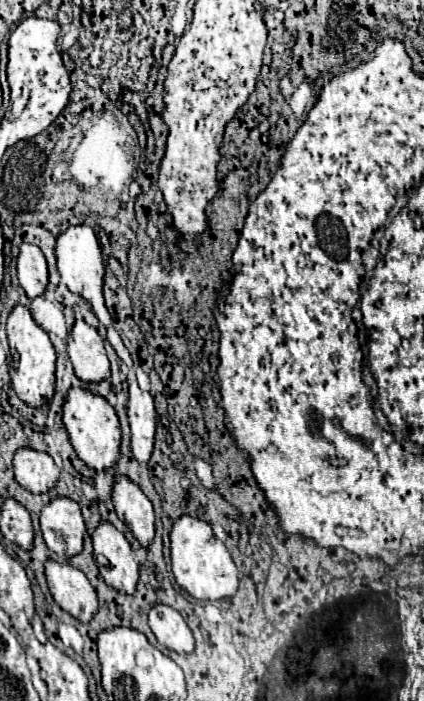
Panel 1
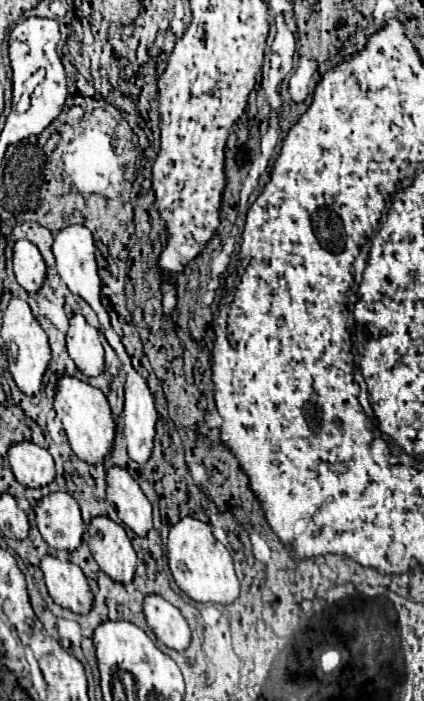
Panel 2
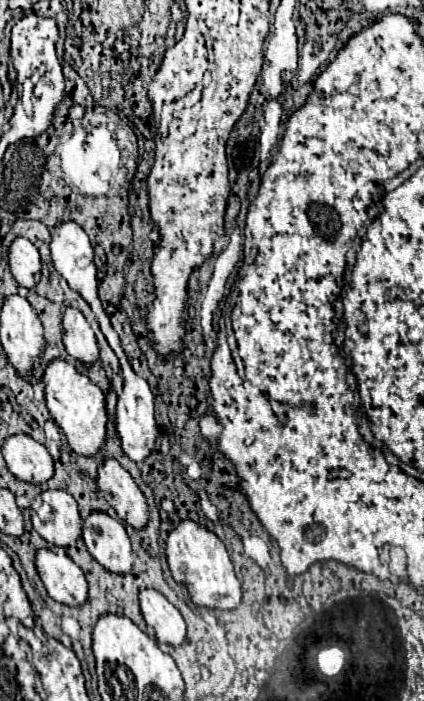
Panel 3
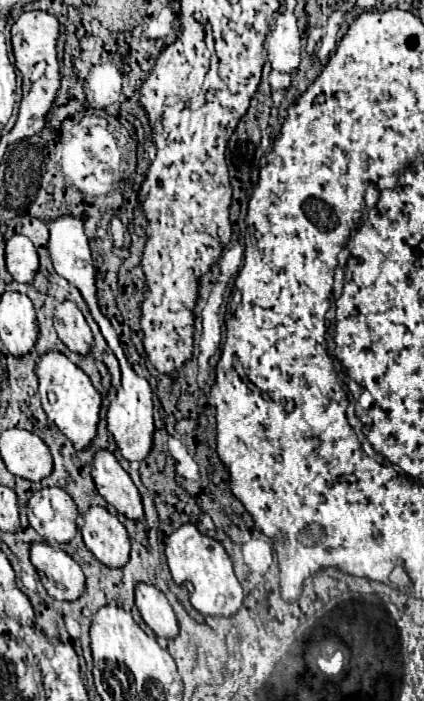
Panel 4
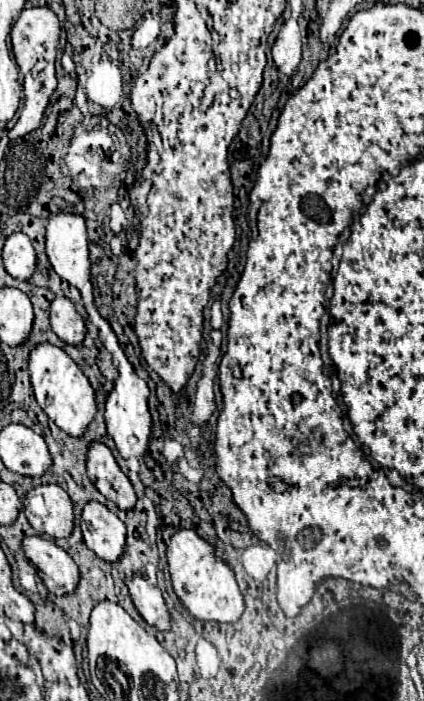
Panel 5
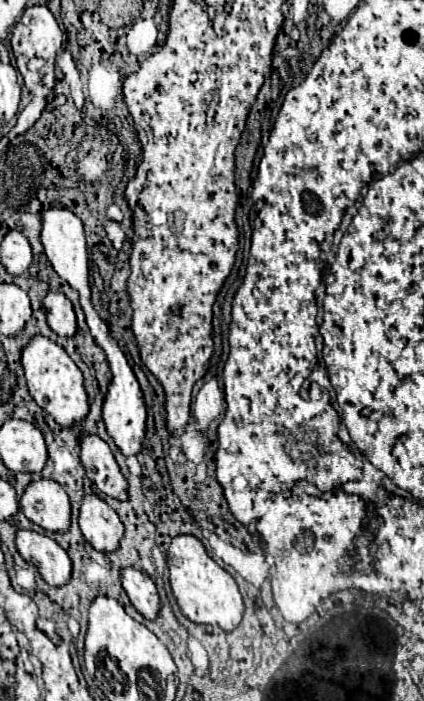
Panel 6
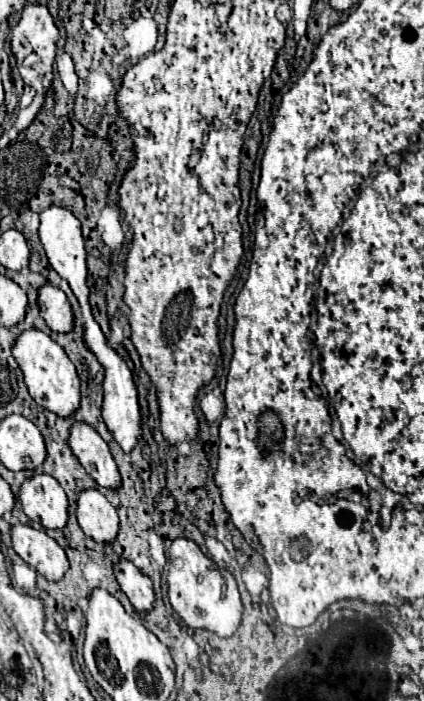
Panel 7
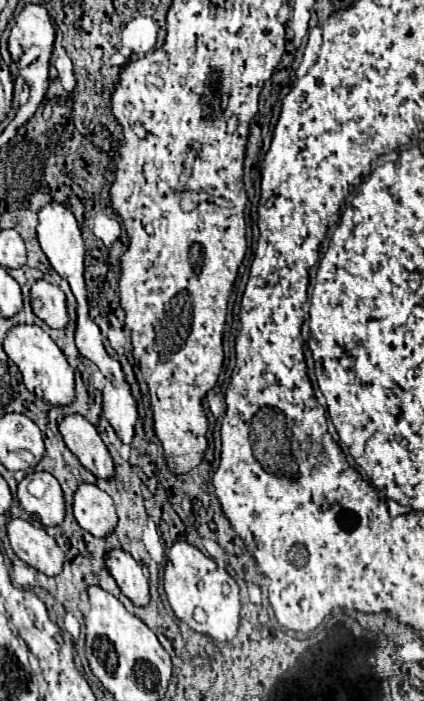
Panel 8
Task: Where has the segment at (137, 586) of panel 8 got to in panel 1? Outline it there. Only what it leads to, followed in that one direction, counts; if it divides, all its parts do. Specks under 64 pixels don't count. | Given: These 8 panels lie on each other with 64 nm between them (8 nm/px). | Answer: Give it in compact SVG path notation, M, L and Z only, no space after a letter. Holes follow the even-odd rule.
M164 604L152 606L148 614L148 624L156 640L168 650L178 654L190 654L194 650L194 634L174 608Z

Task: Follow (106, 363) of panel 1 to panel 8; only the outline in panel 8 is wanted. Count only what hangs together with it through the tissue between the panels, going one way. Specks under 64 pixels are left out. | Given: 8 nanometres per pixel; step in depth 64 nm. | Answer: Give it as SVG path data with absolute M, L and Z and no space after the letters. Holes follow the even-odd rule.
M38 280L32 286L32 310L50 328L62 330L68 326L66 296L58 286L54 286L46 280Z

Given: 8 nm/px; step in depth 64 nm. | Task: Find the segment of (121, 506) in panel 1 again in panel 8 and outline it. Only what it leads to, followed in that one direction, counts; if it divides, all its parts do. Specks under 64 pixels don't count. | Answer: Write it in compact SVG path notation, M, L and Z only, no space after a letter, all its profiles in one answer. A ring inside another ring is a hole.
M68 416L60 422L60 434L66 446L96 478L112 478L114 462L96 428L82 416Z

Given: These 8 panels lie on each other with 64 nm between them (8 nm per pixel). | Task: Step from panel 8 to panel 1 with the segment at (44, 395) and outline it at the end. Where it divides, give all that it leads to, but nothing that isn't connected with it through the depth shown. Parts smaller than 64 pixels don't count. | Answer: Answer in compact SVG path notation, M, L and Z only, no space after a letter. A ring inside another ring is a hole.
M70 388L66 402L64 402L64 426L70 434L70 442L78 454L80 460L86 462L88 468L96 472L104 472L112 466L116 466L120 458L120 442L122 442L122 432L120 432L120 422L114 412L114 408L96 394L90 394L88 390L82 388Z

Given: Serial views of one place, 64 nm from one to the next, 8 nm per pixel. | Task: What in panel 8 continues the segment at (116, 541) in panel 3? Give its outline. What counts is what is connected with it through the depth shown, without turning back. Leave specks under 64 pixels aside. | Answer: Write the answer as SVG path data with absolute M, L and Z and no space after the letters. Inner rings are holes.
M80 484L74 494L76 522L96 538L106 538L114 532L118 516L112 498L98 486Z

